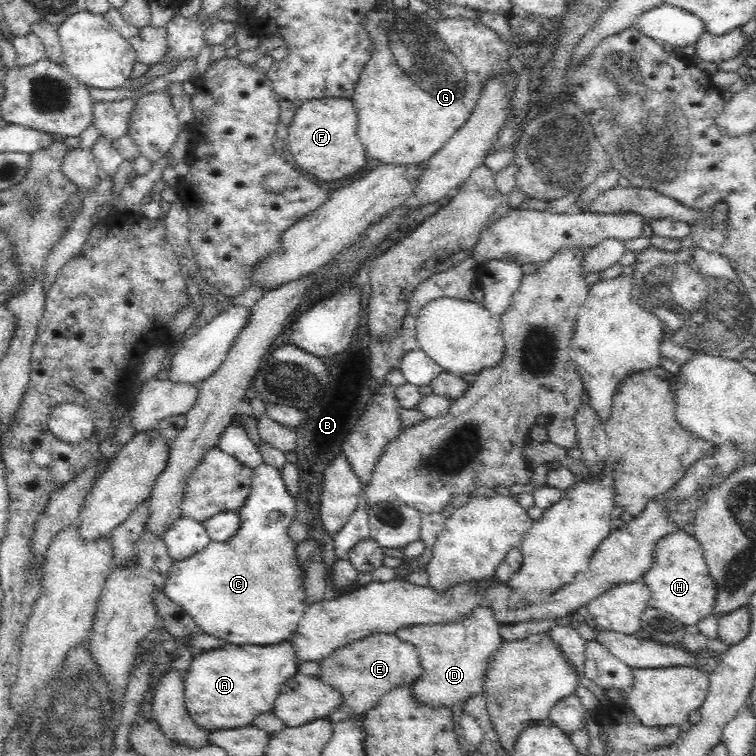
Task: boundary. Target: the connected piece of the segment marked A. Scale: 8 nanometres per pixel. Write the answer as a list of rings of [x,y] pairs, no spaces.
[[[290,640],[277,645],[242,645],[226,643],[217,649],[201,651],[193,657],[183,678],[183,698],[186,702],[186,712],[198,728],[207,732],[220,729],[237,729],[249,726],[258,715],[272,712],[280,688],[298,673],[298,663],[291,650]]]

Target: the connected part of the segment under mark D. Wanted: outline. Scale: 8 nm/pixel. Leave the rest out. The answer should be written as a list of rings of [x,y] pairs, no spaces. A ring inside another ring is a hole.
[[[480,605],[455,621],[446,623],[420,623],[418,626],[406,626],[397,630],[395,634],[402,642],[413,643],[419,652],[419,662],[424,667],[424,676],[412,683],[412,691],[417,700],[429,706],[452,708],[464,698],[480,695],[484,690],[485,674],[493,654],[499,652],[503,638],[499,633],[501,624],[494,616],[492,606]]]

